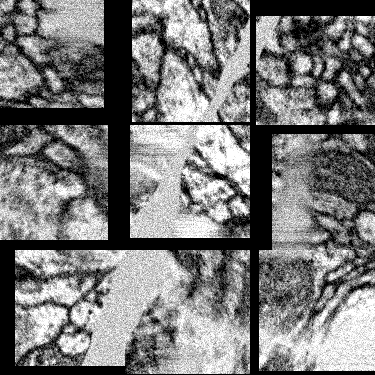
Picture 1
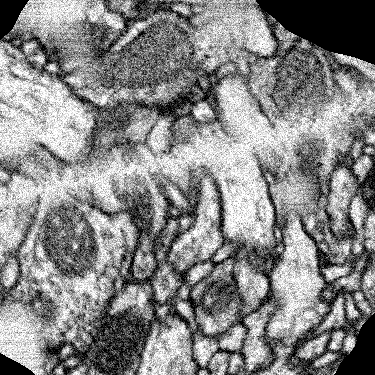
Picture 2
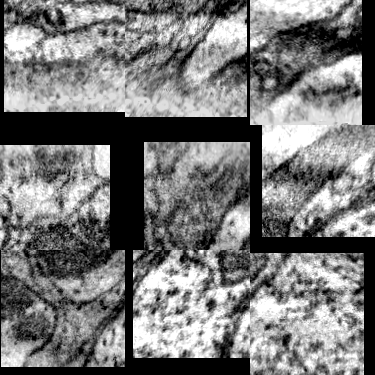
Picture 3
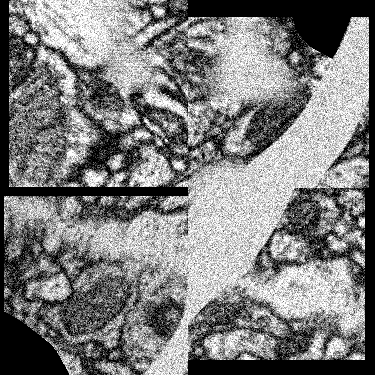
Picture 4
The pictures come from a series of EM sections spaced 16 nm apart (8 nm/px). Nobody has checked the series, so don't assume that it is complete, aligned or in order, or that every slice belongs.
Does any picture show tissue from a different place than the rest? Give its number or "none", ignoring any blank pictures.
3

